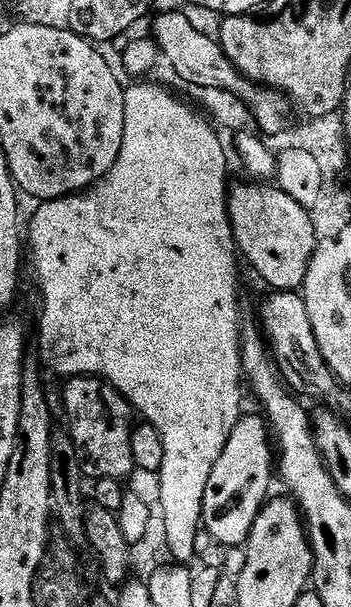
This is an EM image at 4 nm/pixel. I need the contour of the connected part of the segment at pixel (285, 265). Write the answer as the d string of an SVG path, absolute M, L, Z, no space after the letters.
M272 183L233 184L228 190L228 220L232 223L232 240L236 243L239 256L252 264L252 269L265 281L272 291L296 291L303 286L310 267L311 257L318 244L309 210Z

